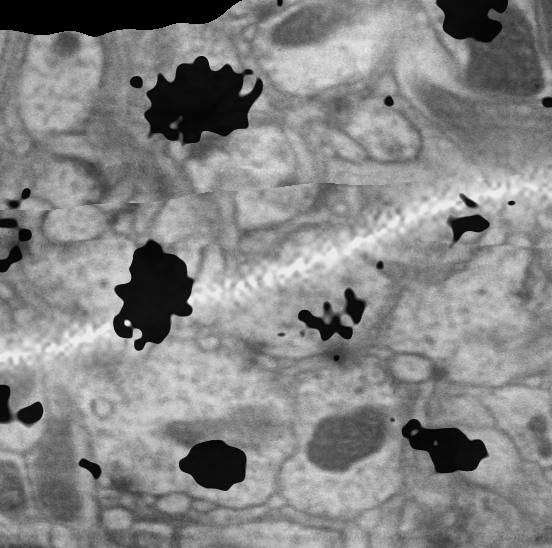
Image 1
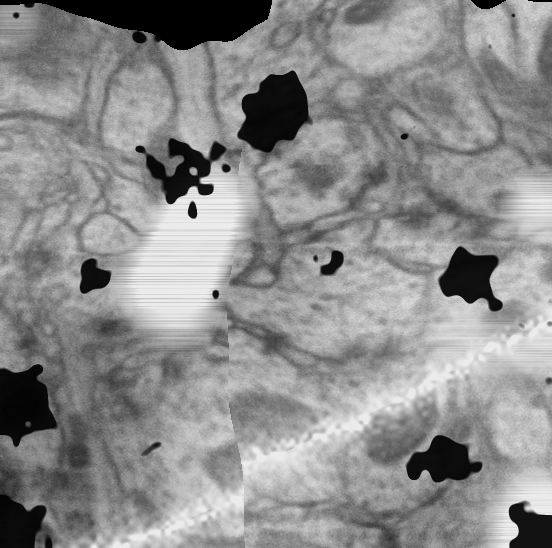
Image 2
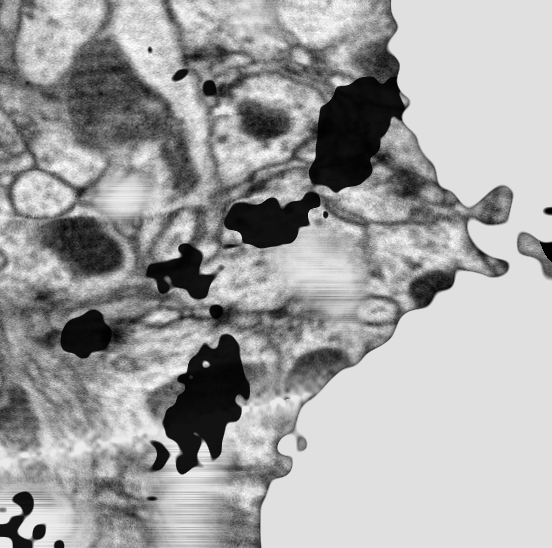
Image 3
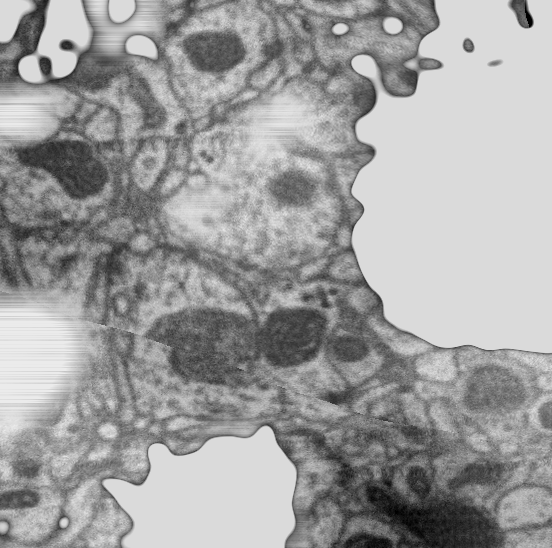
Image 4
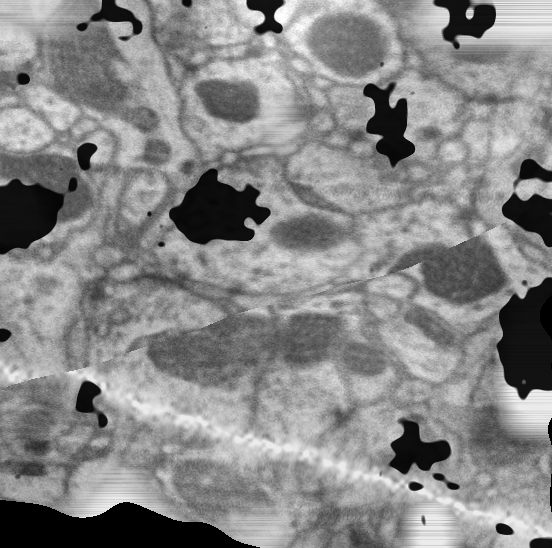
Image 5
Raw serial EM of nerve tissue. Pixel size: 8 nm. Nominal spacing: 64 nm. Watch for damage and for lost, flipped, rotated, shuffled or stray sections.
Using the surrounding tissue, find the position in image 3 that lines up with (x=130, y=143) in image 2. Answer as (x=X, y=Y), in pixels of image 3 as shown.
(x=51, y=74)

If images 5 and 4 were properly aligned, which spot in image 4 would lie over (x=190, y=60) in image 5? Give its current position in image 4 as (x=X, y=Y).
(x=170, y=18)

